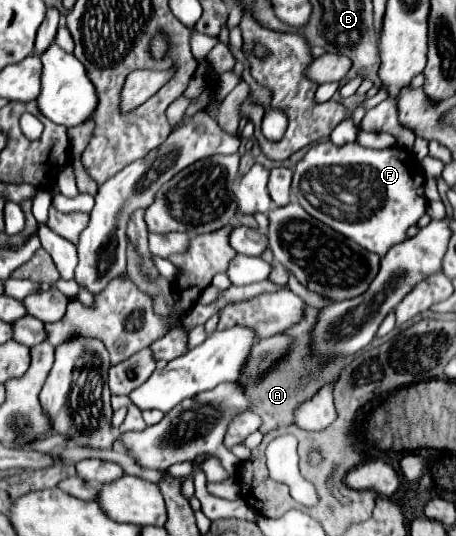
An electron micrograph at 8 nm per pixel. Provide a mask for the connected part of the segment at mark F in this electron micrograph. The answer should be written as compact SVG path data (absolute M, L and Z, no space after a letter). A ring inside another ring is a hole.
M319 142L311 146L311 150L297 162L291 194L303 206L303 210L313 218L321 220L323 224L329 224L329 228L351 238L365 250L385 256L393 244L399 244L401 240L407 238L407 228L425 214L427 198L423 194L423 186L425 186L425 176L421 168L417 166L415 158L399 146L373 150L373 148L363 148L357 142L345 146Z

